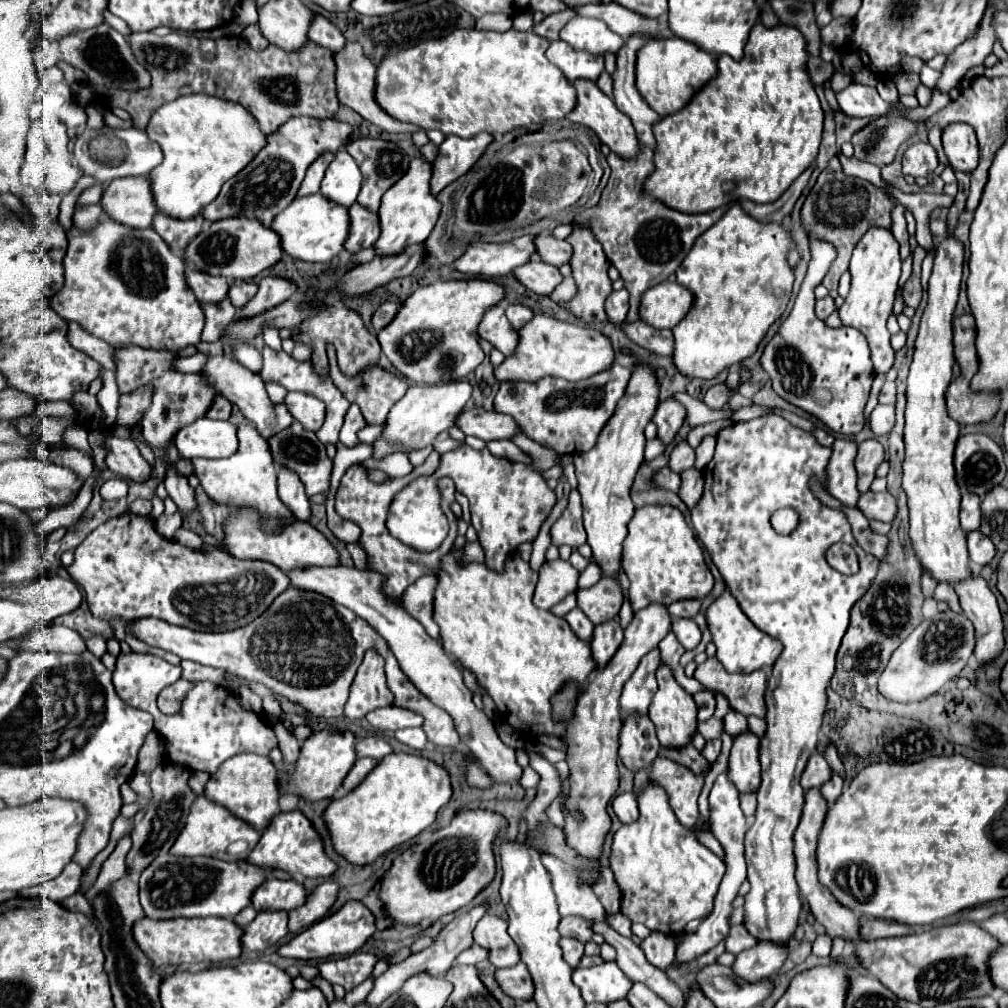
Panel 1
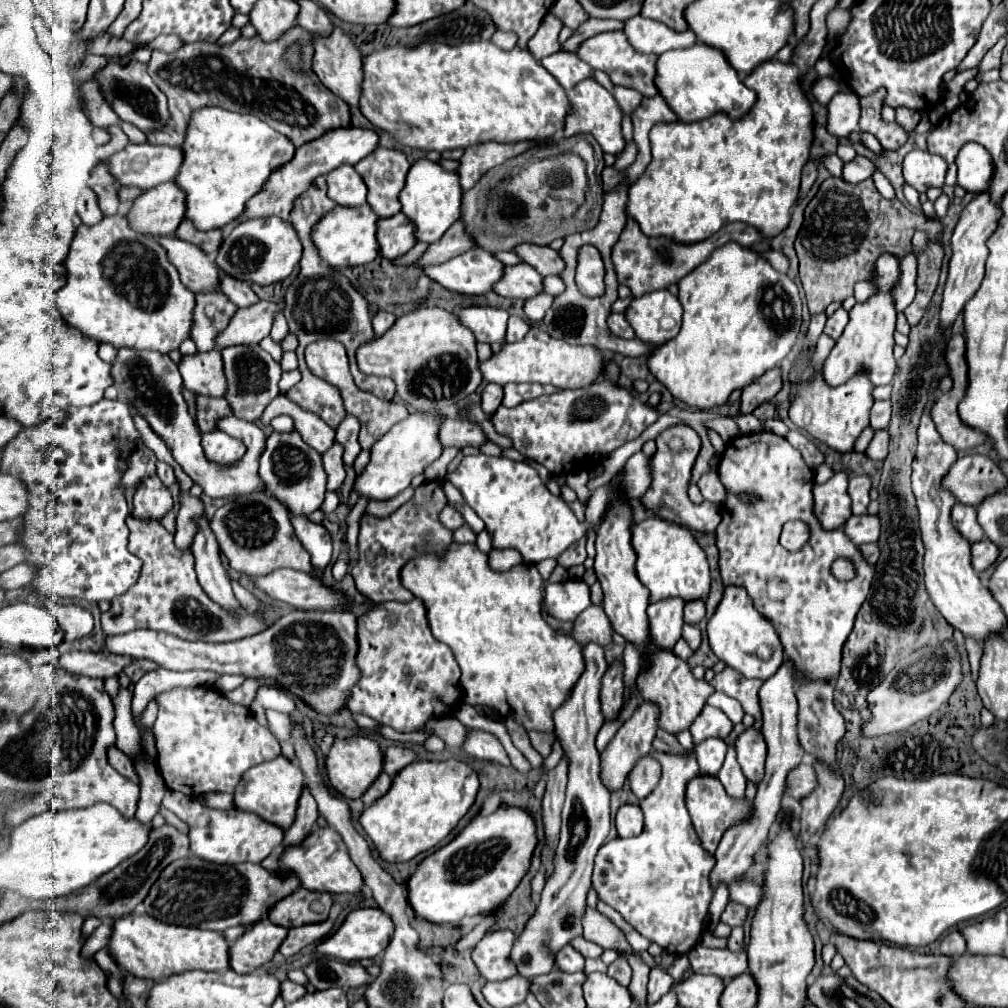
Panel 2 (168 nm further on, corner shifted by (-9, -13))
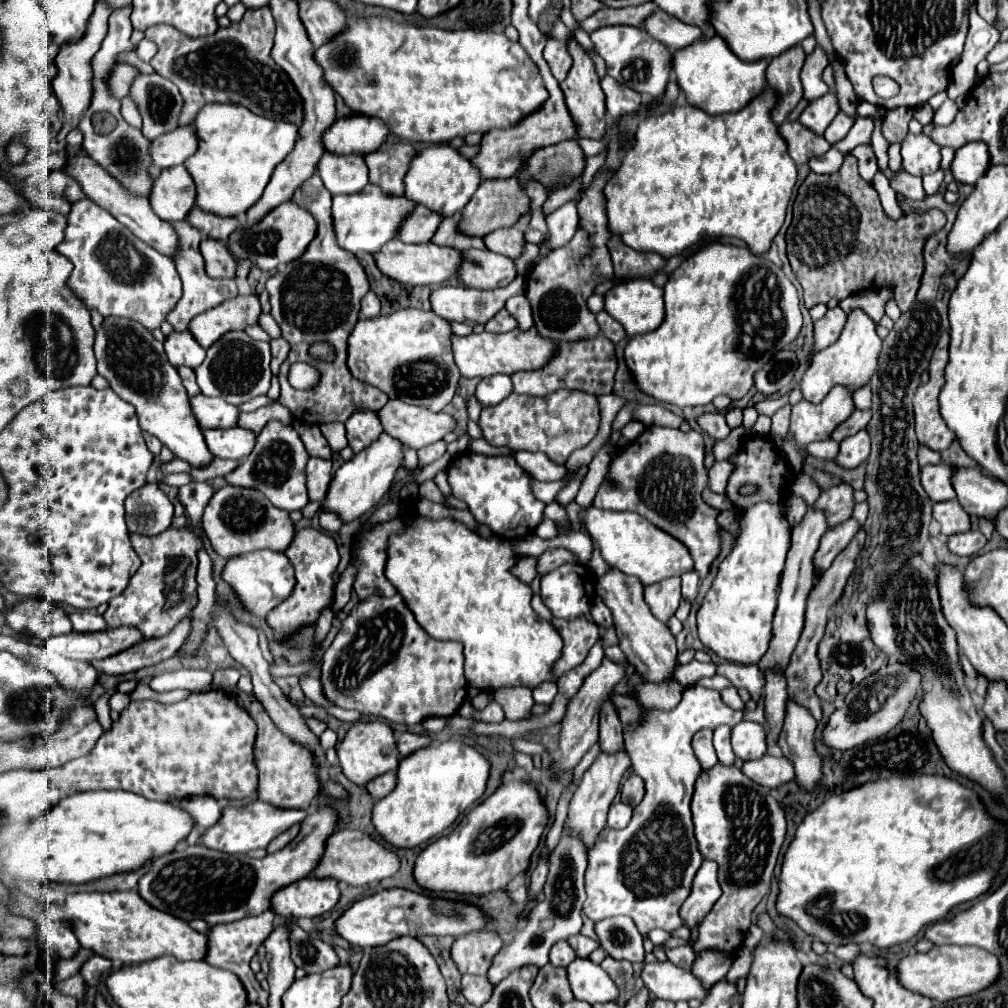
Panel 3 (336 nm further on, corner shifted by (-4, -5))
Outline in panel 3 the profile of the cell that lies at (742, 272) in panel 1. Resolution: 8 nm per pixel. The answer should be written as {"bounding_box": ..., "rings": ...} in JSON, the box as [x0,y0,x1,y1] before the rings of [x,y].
{"bounding_box":[625,244,803,406],"rings":[[[713,244],[713,246],[707,246],[707,248],[699,250],[697,254],[687,258],[675,272],[671,272],[669,282],[665,284],[663,290],[665,290],[665,320],[663,320],[663,324],[655,332],[633,336],[627,342],[627,348],[625,348],[627,366],[635,374],[635,380],[639,384],[639,388],[645,394],[651,394],[653,398],[657,398],[659,402],[671,402],[671,404],[677,404],[677,406],[697,406],[697,404],[709,404],[719,394],[727,394],[733,400],[743,398],[753,388],[753,372],[757,372],[757,368],[763,368],[777,350],[781,350],[789,342],[793,342],[797,338],[799,330],[801,330],[803,320],[801,320],[801,310],[799,310],[799,298],[797,298],[797,290],[791,284],[791,280],[783,274],[783,270],[779,266],[775,266],[773,262],[763,260],[761,256],[751,254],[747,248],[741,248],[741,246]]]}

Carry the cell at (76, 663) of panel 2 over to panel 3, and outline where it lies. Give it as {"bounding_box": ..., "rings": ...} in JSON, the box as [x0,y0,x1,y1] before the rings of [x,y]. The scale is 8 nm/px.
{"bounding_box":[91,620,191,676],"rings":[[[185,620],[185,624],[177,624],[177,628],[169,632],[169,636],[151,638],[145,644],[135,644],[133,648],[127,648],[125,652],[113,654],[109,658],[93,660],[91,666],[109,676],[123,676],[123,674],[137,672],[141,668],[171,658],[185,642],[189,630],[191,630],[191,620]]]}

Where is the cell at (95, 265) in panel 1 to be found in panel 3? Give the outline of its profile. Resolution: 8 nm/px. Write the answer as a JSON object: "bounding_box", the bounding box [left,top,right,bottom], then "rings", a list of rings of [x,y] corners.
{"bounding_box":[57,200,183,330],"rings":[[[93,200],[73,204],[67,216],[65,238],[57,252],[75,266],[67,278],[67,286],[87,310],[97,310],[103,318],[121,316],[143,324],[147,330],[155,330],[161,328],[167,314],[183,296],[175,262],[139,240],[111,212]]]}

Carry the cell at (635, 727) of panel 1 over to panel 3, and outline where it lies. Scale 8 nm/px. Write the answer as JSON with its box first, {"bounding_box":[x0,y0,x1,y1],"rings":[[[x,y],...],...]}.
{"bounding_box":[621,772,645,806],"rings":[[[633,772],[633,774],[625,780],[625,784],[623,784],[623,788],[621,788],[621,800],[627,802],[627,804],[637,806],[637,804],[641,802],[643,794],[645,794],[645,782]]]}

